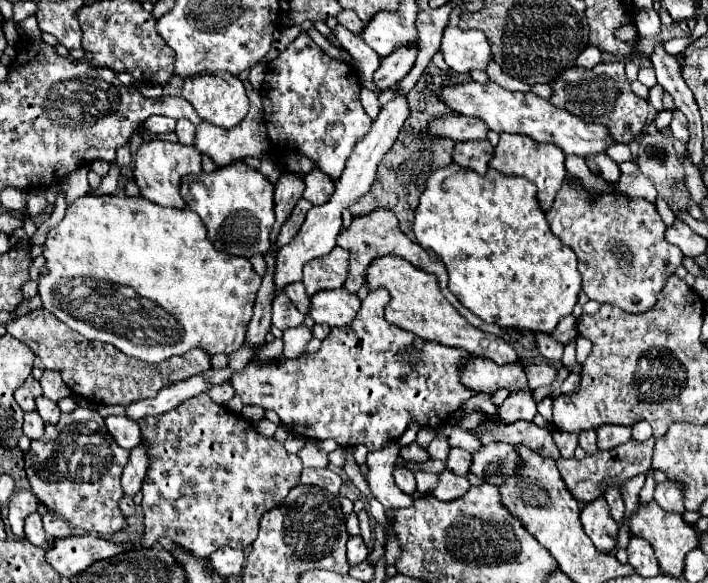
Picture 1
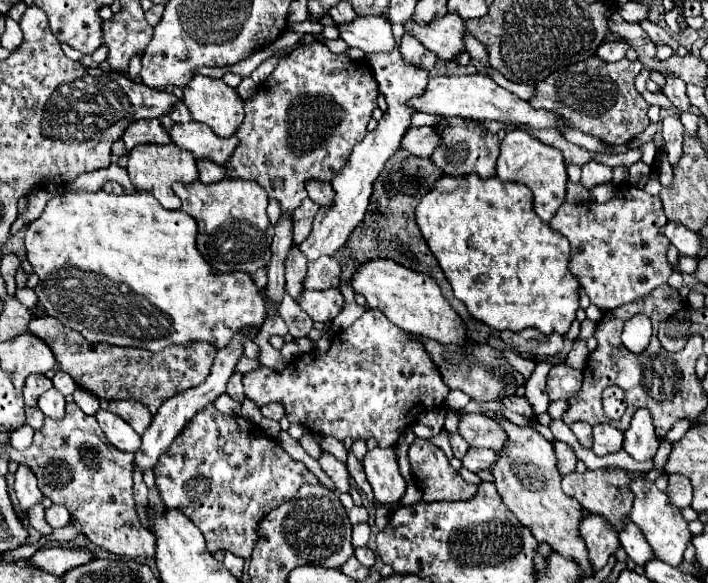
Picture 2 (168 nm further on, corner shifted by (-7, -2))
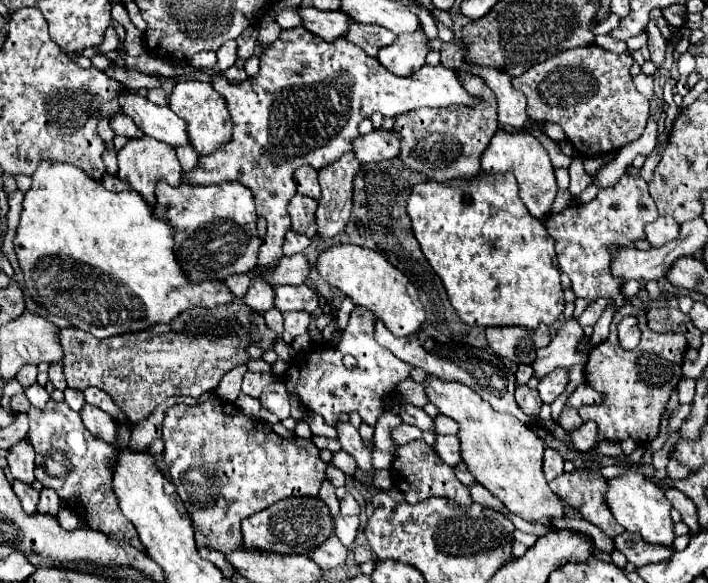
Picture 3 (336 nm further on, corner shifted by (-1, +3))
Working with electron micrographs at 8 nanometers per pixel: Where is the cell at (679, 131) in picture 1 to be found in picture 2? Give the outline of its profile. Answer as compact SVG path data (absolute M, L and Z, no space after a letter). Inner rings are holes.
M666 80L666 86L662 92L676 106L676 110L680 110L680 112L690 110L690 100L686 96L686 84L682 84L682 80Z

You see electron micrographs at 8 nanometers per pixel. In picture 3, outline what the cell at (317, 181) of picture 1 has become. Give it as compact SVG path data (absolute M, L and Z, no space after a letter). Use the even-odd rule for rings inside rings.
M302 165L296 173L294 173L294 181L296 181L296 189L300 195L308 195L312 199L320 197L320 185L316 179L316 169L312 169L310 165Z

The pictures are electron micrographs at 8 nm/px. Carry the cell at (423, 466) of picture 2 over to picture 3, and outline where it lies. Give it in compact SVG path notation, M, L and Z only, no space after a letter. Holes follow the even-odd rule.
M422 439L410 441L408 445L402 445L402 447L396 449L394 461L392 461L392 483L394 483L394 487L398 487L404 493L404 499L410 505L416 505L418 501L424 501L424 499L434 497L434 495L452 499L452 501L456 501L456 503L460 503L464 507L472 505L468 487L464 487L458 481L452 467L448 467L446 463L440 463L440 457Z

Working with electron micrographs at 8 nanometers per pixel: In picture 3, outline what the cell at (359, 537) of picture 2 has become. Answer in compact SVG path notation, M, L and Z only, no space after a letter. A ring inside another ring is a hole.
M336 517L334 519L334 535L340 539L344 547L350 547L358 531L358 517Z

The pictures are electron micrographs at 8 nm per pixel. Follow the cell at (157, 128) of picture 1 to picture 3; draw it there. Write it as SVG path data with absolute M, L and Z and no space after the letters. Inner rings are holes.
M116 113L112 119L110 119L110 127L114 131L114 135L124 135L128 139L132 137L142 137L144 133L136 127L136 123L132 123L132 119L128 119L126 115L120 115Z

